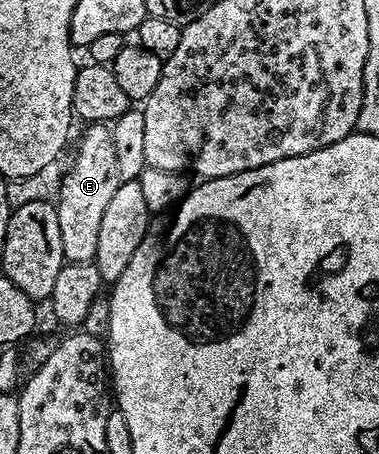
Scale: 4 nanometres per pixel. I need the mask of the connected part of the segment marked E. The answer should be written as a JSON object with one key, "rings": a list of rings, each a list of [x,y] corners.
{"rings":[[[93,123],[81,137],[77,150],[73,153],[73,162],[61,181],[61,190],[55,196],[57,214],[59,215],[59,236],[63,243],[63,255],[66,262],[87,263],[95,255],[95,246],[99,243],[99,226],[107,208],[107,202],[114,197],[115,191],[121,185],[119,166],[115,164],[115,145],[111,143],[112,128],[105,123]]]}

